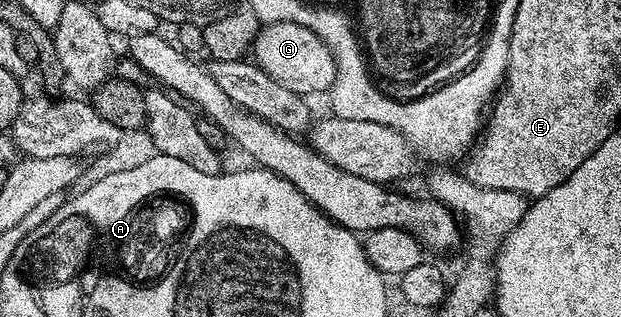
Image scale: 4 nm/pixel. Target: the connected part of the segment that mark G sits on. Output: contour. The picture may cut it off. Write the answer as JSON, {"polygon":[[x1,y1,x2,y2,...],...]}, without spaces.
{"polygon":[[271,23,259,30,252,48,253,58,272,81,280,81,284,89,303,97,329,92,338,72,339,64,329,45,314,31,313,26,304,23]]}

